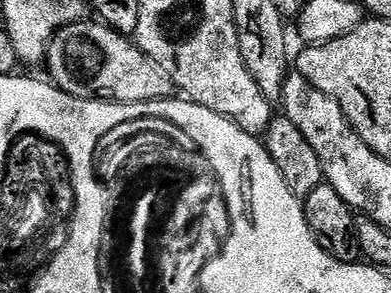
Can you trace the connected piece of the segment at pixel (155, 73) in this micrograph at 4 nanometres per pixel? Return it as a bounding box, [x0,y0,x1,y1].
[44,19,176,105]

